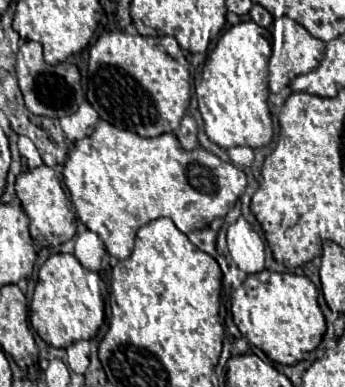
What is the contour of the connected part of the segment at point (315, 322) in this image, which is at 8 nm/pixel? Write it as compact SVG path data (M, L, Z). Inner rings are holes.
M270 270L250 274L244 284L232 292L230 304L234 324L242 336L278 364L300 362L306 352L320 344L326 332L324 316L318 306L318 290L306 276L280 274Z

